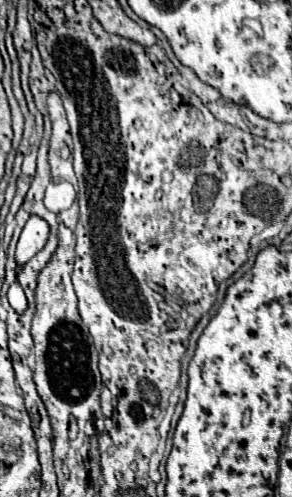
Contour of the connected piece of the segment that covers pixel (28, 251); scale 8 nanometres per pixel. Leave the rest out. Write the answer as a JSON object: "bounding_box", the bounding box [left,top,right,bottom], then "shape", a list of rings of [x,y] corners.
{"bounding_box":[16,216,50,264],"shape":[[[30,216],[24,224],[24,230],[20,234],[18,246],[16,246],[16,260],[24,264],[24,260],[30,260],[36,252],[40,252],[50,236],[50,226],[40,216]]]}

